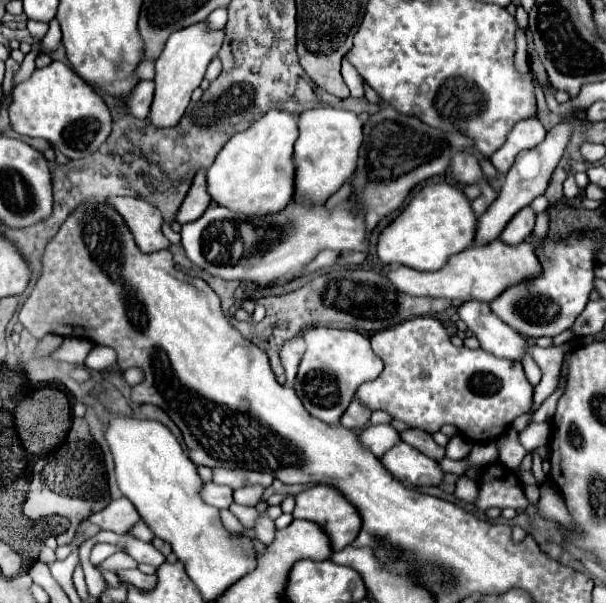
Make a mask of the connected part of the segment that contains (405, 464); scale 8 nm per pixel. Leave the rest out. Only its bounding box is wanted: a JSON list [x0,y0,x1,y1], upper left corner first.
[383,443,443,487]

